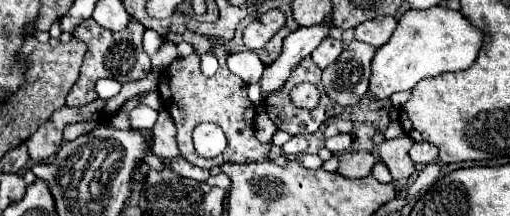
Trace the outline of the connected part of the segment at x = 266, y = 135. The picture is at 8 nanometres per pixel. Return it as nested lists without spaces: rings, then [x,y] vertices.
[[[259,110],[257,118],[255,118],[255,132],[257,132],[257,140],[267,142],[267,144],[271,144],[273,134],[277,132],[277,126],[269,120],[269,116],[267,116],[265,110]]]

